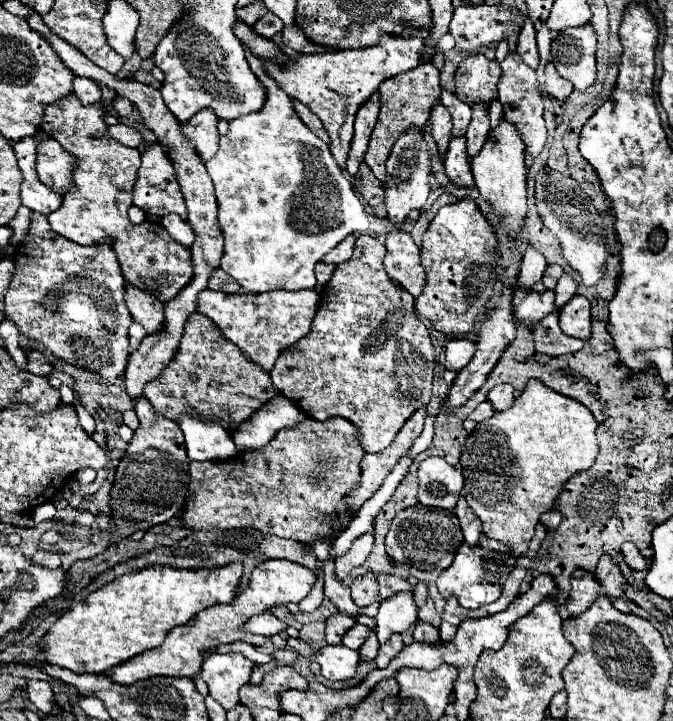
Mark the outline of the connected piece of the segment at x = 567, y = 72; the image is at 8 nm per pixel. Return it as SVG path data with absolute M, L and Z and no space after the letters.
M584 24L578 28L566 28L558 32L558 36L552 40L552 58L558 74L574 84L576 90L586 90L596 80L596 32L592 24Z

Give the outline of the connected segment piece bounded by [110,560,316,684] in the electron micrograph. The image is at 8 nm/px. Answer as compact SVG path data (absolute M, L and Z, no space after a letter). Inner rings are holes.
M266 560L258 564L250 576L248 588L240 590L236 598L230 604L214 604L208 610L202 610L198 616L188 620L188 624L182 624L174 628L168 636L166 642L158 648L146 650L144 654L130 658L128 662L116 666L112 670L112 680L118 684L134 684L140 678L152 678L152 676L174 676L174 678L192 678L202 670L204 662L204 652L218 648L222 644L230 642L248 642L252 646L262 646L266 642L266 636L256 636L248 634L242 630L242 624L250 620L254 614L264 614L272 612L274 606L286 606L290 602L300 602L312 588L316 580L316 574L296 562L290 560Z

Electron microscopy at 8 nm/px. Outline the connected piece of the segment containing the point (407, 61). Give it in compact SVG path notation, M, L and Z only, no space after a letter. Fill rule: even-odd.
M432 22L428 26L418 28L414 34L384 34L376 46L370 48L356 48L356 50L338 50L328 54L312 54L300 56L292 60L292 66L272 66L272 62L264 62L280 88L294 100L304 102L324 124L330 134L330 150L336 162L344 168L344 160L348 156L348 146L352 140L354 130L354 116L358 108L368 100L368 96L378 90L378 86L406 70L412 70L422 64L424 60L424 46L428 42L432 30Z

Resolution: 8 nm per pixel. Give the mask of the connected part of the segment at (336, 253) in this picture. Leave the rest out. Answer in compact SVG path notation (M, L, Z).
M354 236L344 238L344 242L340 242L340 246L336 246L336 250L332 250L328 256L324 256L322 262L328 262L328 264L340 264L340 262L346 262L346 260L352 256L354 242L356 242Z

